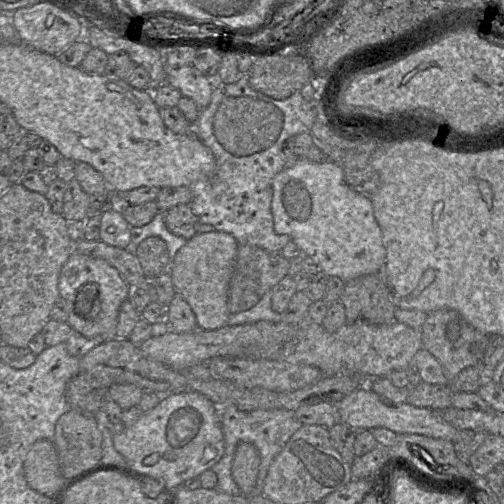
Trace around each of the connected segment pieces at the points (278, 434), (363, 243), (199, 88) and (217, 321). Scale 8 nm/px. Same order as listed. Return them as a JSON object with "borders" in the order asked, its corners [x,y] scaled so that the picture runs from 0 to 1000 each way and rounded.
{"borders":[[[[444,804],[435,810],[435,821],[444,865],[446,893],[442,907],[419,927],[419,933],[431,942],[429,968],[452,982],[480,982],[460,948],[458,927],[468,887],[476,879],[490,877],[502,881],[516,903],[516,927],[506,978],[518,978],[518,968],[536,921],[560,895],[575,867],[599,847],[597,839],[583,827],[583,815],[560,812],[476,815],[464,804]]],[[[607,313],[583,315],[579,325],[552,343],[542,357],[538,417],[544,456],[573,466],[599,496],[601,508],[627,516],[651,550],[673,550],[685,560],[728,544],[754,542],[766,518],[766,492],[756,452],[742,429],[736,397],[700,377],[687,361],[675,323],[645,317],[637,323]]],[[[383,129],[331,135],[329,163],[353,177],[361,190],[381,196],[397,216],[411,212],[419,200],[423,161],[399,147]]],[[[425,456],[389,462],[349,502],[337,548],[349,575],[383,615],[391,653],[429,655],[450,645],[456,617],[452,575],[466,534],[474,482],[454,462]]]]}

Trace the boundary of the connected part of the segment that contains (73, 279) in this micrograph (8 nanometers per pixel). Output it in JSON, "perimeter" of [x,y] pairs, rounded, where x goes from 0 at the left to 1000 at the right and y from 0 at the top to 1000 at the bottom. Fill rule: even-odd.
{"perimeter":[[[143,500],[125,526],[115,558],[117,589],[129,595],[135,617],[135,643],[149,661],[171,669],[204,665],[230,671],[228,659],[240,603],[258,589],[262,571],[240,550],[236,538],[202,512]]]}

